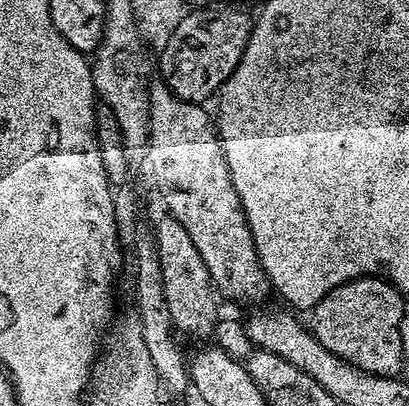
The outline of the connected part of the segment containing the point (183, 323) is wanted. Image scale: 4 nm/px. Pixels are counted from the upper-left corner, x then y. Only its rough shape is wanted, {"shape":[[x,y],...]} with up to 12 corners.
{"shape":[[186,228],[154,237],[173,327],[211,339],[218,291]]}

